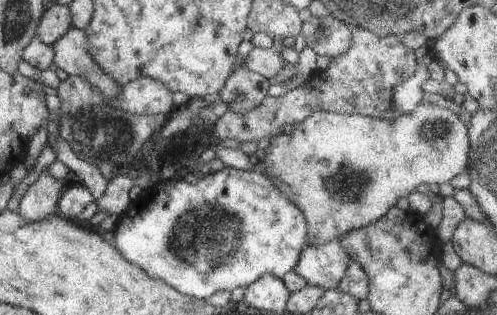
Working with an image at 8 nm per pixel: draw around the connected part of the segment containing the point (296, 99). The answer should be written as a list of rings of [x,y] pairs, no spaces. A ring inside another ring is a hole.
[[[353,28],[351,47],[343,54],[330,59],[329,67],[313,74],[308,83],[291,89],[283,96],[265,96],[254,108],[243,113],[228,111],[217,120],[213,141],[236,139],[238,142],[256,141],[263,145],[281,134],[283,125],[302,122],[315,112],[361,114],[377,118],[392,105],[392,89],[409,79],[416,70],[417,59],[407,49],[400,36],[376,36],[363,28]]]

